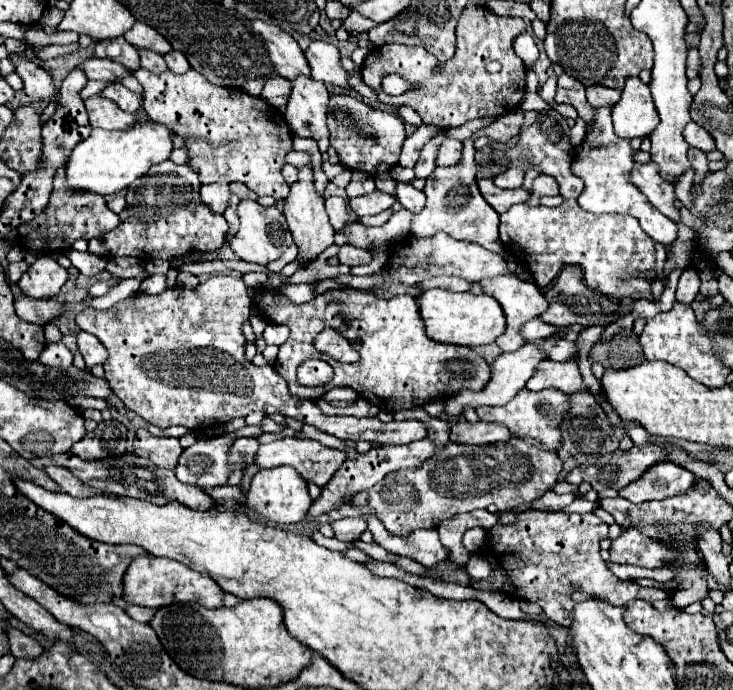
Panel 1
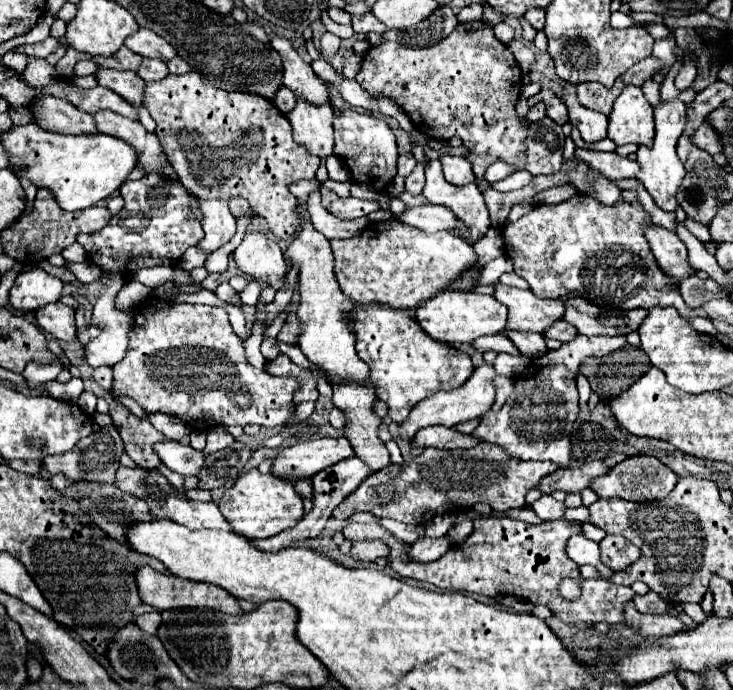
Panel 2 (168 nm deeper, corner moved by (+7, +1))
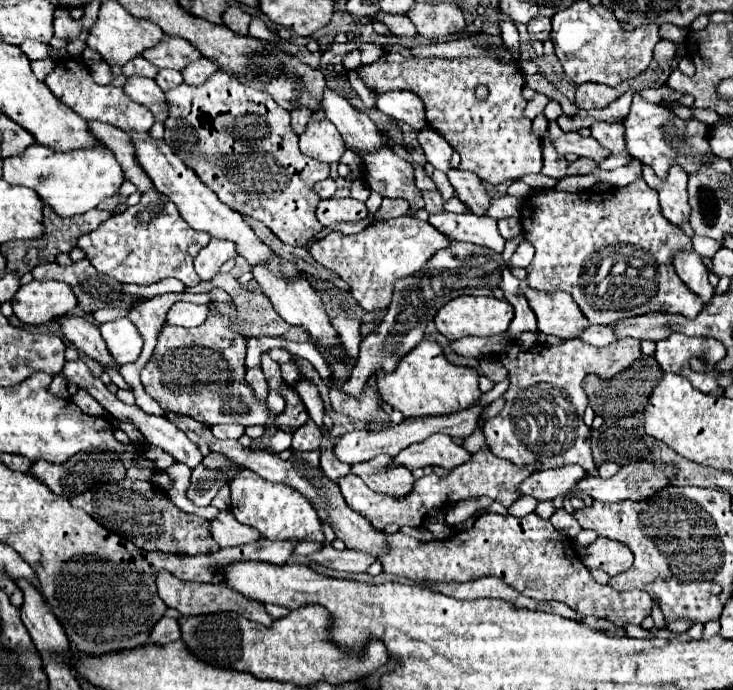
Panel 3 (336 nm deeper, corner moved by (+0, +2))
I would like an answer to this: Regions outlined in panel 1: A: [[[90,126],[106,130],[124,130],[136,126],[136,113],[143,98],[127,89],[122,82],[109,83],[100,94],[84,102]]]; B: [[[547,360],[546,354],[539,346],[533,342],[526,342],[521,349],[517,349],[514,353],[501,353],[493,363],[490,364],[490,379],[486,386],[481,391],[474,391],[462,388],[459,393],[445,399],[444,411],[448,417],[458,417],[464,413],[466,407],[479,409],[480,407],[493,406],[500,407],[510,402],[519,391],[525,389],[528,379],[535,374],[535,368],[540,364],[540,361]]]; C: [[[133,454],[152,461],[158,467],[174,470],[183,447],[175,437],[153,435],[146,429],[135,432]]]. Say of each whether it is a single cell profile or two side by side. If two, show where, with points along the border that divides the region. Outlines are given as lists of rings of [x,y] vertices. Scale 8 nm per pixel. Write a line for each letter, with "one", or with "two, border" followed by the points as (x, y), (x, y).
A: two, border (98, 95), (108, 98), (126, 112), (134, 114)
B: one
C: one

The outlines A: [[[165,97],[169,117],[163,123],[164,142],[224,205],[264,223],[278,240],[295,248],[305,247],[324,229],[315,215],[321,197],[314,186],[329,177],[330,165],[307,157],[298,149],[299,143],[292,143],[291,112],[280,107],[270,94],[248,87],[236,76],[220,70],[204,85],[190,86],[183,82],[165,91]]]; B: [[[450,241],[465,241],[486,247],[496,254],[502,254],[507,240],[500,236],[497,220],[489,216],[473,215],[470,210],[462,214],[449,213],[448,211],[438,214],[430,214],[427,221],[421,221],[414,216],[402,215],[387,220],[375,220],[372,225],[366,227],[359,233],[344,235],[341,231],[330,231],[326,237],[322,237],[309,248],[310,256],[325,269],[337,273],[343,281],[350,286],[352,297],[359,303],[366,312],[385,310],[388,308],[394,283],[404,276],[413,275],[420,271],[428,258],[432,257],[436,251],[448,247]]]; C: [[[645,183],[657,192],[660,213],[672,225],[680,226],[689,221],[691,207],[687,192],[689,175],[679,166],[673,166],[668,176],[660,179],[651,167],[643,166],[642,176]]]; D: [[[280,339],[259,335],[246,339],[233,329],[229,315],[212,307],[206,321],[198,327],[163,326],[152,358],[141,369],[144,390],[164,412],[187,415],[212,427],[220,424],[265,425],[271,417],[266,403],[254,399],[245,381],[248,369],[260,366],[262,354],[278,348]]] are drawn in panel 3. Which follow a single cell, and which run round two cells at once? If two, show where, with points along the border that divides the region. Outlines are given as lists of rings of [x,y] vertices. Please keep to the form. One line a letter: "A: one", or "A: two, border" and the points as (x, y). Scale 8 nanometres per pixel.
A: one
B: two, border (427, 222), (439, 232), (449, 241)
C: one
D: two, border (247, 339), (244, 358), (246, 370)

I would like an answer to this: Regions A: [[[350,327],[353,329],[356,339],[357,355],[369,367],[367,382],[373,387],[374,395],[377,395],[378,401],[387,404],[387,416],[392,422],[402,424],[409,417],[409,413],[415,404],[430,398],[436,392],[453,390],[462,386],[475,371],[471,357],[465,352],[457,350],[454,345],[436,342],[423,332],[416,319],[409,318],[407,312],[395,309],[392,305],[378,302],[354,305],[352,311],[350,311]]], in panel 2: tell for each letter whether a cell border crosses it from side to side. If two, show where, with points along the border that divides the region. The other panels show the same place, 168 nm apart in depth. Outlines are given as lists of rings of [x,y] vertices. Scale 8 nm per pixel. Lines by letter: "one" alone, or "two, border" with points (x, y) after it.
A: one

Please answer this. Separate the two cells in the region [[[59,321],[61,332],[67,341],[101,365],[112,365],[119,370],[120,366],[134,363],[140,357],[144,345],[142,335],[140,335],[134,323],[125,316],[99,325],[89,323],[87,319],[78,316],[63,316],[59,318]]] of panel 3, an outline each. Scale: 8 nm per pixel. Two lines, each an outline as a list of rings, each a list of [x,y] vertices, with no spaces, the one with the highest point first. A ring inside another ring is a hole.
[[[63,316],[59,318],[63,336],[79,351],[98,361],[101,365],[112,365],[119,370],[119,365],[114,361],[108,346],[102,337],[99,326],[89,323],[83,317]]]
[[[124,316],[98,326],[106,346],[108,346],[108,351],[119,367],[137,361],[144,341],[130,319]]]

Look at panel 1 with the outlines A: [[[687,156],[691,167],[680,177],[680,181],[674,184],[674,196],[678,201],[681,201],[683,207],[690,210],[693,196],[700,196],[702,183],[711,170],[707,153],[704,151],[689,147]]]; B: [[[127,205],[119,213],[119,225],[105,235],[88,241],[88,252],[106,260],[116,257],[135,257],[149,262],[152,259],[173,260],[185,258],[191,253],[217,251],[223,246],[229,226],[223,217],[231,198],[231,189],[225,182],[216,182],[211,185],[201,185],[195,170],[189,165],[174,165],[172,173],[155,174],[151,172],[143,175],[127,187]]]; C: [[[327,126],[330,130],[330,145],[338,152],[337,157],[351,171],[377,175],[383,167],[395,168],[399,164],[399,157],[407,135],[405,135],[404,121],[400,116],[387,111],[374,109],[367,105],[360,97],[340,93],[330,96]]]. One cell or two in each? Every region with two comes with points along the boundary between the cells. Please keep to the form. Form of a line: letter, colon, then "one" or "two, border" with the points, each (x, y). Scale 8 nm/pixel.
A: two, border (691, 167), (693, 170), (693, 184), (689, 192), (692, 196)
B: two, border (201, 185), (199, 189), (200, 199), (214, 213), (219, 213), (222, 216)
C: one

